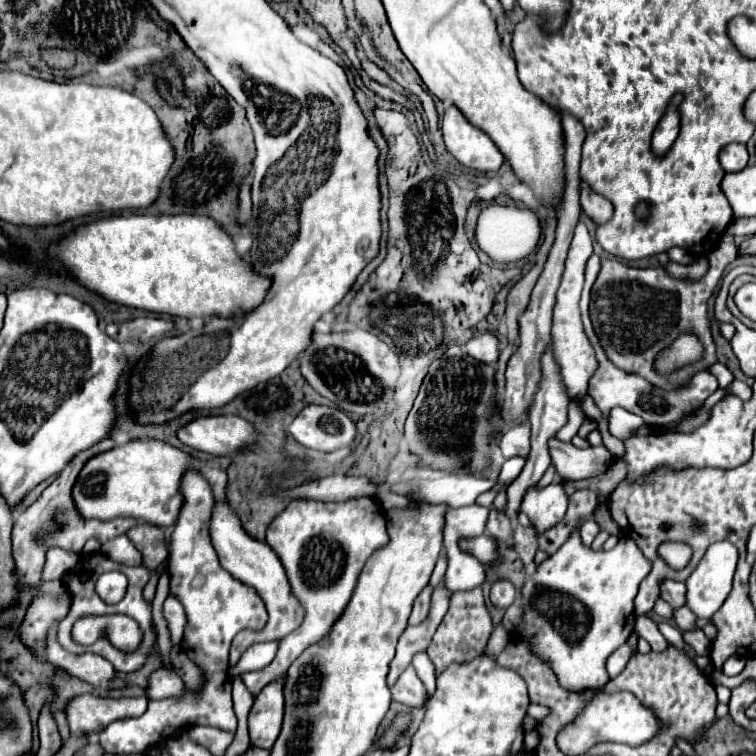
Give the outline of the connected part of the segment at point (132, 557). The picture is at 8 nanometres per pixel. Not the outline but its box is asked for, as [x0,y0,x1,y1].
[100,536,142,566]

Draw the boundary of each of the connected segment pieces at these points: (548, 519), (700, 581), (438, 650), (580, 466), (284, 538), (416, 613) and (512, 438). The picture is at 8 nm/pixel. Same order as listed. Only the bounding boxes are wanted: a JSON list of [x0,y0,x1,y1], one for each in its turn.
[[520,482,568,534],[686,542,738,620],[426,586,494,674],[550,438,612,480],[242,496,388,696],[408,584,432,624],[500,424,530,458]]

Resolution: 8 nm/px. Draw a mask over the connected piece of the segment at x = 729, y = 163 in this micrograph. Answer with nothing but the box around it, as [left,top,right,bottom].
[720,144,748,172]

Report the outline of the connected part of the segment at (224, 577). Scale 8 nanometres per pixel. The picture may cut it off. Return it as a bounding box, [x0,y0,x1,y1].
[96,472,266,754]

